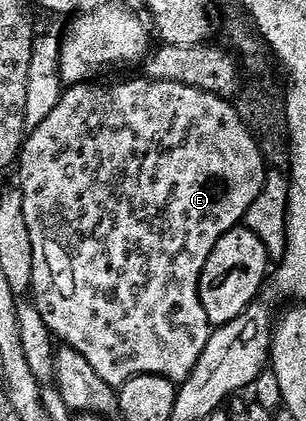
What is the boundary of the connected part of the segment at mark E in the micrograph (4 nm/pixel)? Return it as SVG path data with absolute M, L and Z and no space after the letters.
M151 79L143 80L124 81L121 85L85 83L65 88L61 92L60 102L42 119L40 125L35 126L25 136L24 148L20 150L20 160L18 162L18 170L20 169L20 182L18 182L20 203L22 205L22 215L26 221L26 231L30 233L30 247L32 248L32 259L34 261L30 293L31 296L36 296L34 298L36 310L42 315L42 319L46 319L46 327L52 332L53 338L57 342L63 343L67 348L78 351L78 355L82 355L82 359L86 359L86 363L90 363L90 367L94 367L94 371L98 371L98 375L102 375L102 379L106 384L113 387L124 385L132 377L137 377L138 375L158 375L159 377L165 377L179 383L188 378L190 371L194 371L194 363L198 363L198 359L208 342L208 337L213 331L213 326L208 324L206 311L202 311L202 303L200 302L200 276L202 275L202 267L206 267L206 259L210 259L210 251L214 251L214 243L218 243L218 239L222 239L222 235L226 231L237 228L243 222L249 209L257 204L256 196L259 195L260 188L264 185L264 161L260 158L260 153L262 154L261 146L258 144L252 131L241 121L235 104L231 100L218 97L214 93L207 93L201 89L186 87L182 83L154 81Z

